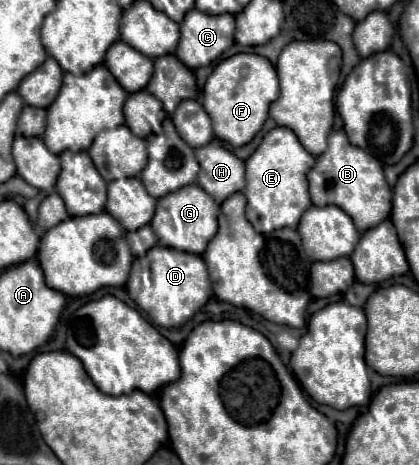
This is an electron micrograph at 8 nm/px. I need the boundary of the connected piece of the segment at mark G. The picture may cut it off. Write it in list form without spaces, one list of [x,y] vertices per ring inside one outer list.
[[[189,184],[157,200],[157,210],[151,220],[151,228],[161,246],[203,254],[209,240],[217,234],[217,216],[219,216],[219,204],[201,186]]]

